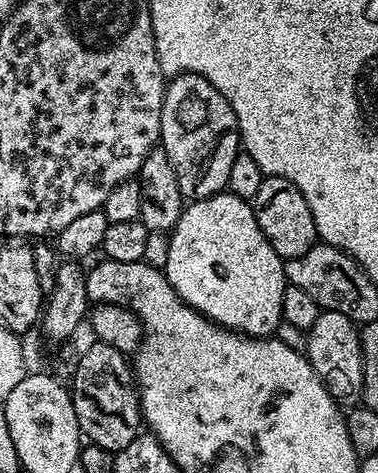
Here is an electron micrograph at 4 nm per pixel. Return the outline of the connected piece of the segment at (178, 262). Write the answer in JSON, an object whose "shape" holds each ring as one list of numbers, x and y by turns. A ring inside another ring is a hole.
{"shape":[[224,192,194,199,189,208,184,209,169,234,169,260,165,273,180,300,192,306,197,313,204,314,208,320,227,330,265,338,274,335,283,321,281,300,283,289,289,284,283,264,284,259,273,252,273,244,265,240,265,232,261,232,261,224,257,224,254,205,246,198]]}

